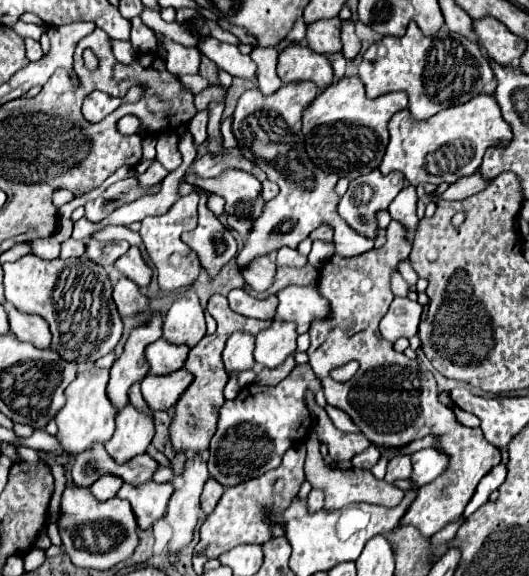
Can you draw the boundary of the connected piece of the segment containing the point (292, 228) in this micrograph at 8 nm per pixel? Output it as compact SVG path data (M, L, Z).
M289 83L289 87L283 85L279 91L267 97L259 89L249 89L237 101L233 113L233 135L241 153L245 159L263 169L269 181L275 181L281 187L277 199L267 203L265 213L257 219L253 231L247 235L245 247L237 257L239 267L245 267L257 255L269 255L281 247L295 249L305 237L309 237L311 231L323 223L335 231L335 255L349 259L373 249L373 241L355 235L355 231L351 231L337 213L339 195L335 193L335 185L339 177L317 169L305 151L301 115L315 97L317 87L313 87L313 83Z

